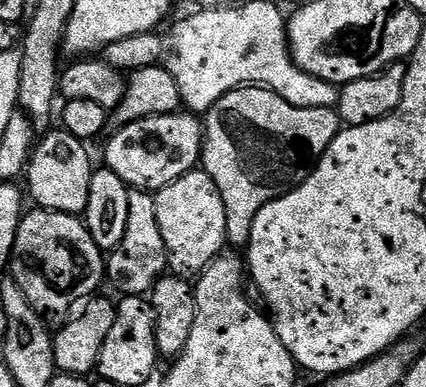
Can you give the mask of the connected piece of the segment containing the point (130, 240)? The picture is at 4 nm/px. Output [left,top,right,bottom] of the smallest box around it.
[106,189,169,297]

